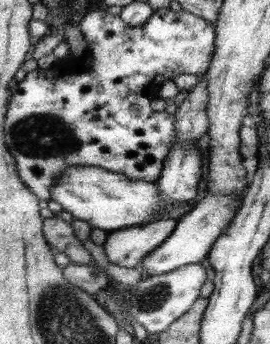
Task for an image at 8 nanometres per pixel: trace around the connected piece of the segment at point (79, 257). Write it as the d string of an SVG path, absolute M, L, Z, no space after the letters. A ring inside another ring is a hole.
M59 214L44 219L43 234L49 246L57 252L65 252L71 263L91 265L93 256L85 249L83 243L75 236L71 223L63 220Z

